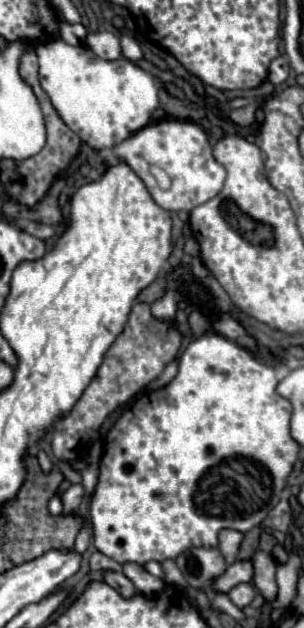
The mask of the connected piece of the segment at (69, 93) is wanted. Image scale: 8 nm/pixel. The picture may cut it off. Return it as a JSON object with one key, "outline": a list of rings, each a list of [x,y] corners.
{"outline":[[[61,39],[37,45],[35,53],[39,57],[41,87],[49,95],[55,111],[95,151],[111,149],[143,129],[151,113],[159,107],[157,81],[125,57],[105,61],[89,47],[73,47]]]}

